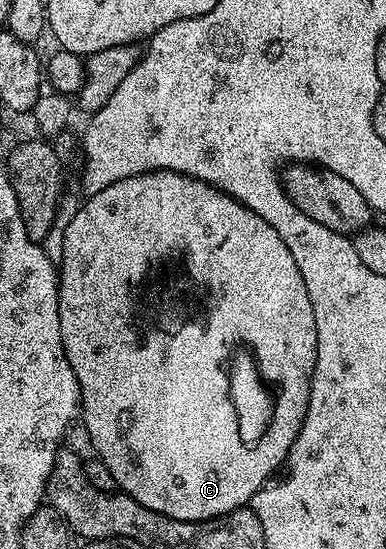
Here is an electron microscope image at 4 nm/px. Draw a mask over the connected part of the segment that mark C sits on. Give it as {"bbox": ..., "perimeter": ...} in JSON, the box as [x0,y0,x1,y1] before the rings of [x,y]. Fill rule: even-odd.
{"bbox":[57,170,316,522],"perimeter":[[[155,170],[151,174],[140,174],[139,176],[131,176],[127,180],[119,180],[115,184],[111,184],[107,188],[103,188],[103,192],[98,194],[90,194],[84,199],[83,205],[78,209],[76,214],[73,214],[72,220],[64,230],[63,238],[63,256],[59,263],[58,273],[58,296],[57,303],[59,304],[59,320],[60,320],[60,334],[63,336],[63,344],[65,345],[65,355],[67,356],[67,362],[71,365],[71,370],[76,376],[77,383],[80,386],[81,392],[81,421],[83,420],[87,434],[93,445],[97,446],[95,450],[96,457],[101,459],[102,462],[107,464],[107,468],[111,468],[111,476],[115,476],[118,487],[129,497],[136,500],[139,504],[143,504],[143,508],[151,508],[155,512],[159,512],[163,516],[168,518],[174,518],[175,520],[183,520],[184,522],[206,522],[212,518],[223,518],[225,515],[231,513],[233,510],[239,510],[248,507],[253,501],[255,492],[259,492],[261,487],[266,485],[269,473],[276,468],[277,465],[284,463],[288,459],[291,448],[295,444],[295,440],[299,436],[300,429],[303,428],[304,416],[308,411],[308,394],[311,388],[312,380],[310,376],[313,373],[316,362],[316,326],[315,315],[312,312],[311,300],[308,299],[307,287],[303,282],[303,275],[299,272],[299,268],[295,264],[295,256],[291,256],[291,250],[287,248],[287,238],[285,234],[275,232],[275,228],[271,228],[271,224],[267,224],[267,220],[263,220],[263,216],[259,216],[255,212],[251,212],[251,208],[247,208],[243,204],[239,204],[239,200],[235,200],[230,194],[225,194],[221,190],[216,190],[213,186],[207,182],[200,182],[197,178],[192,178],[186,174],[176,174],[170,170]],[[163,244],[169,244],[169,250],[163,250]],[[182,254],[183,262],[177,264],[177,257]],[[189,268],[211,268],[211,270],[219,270],[221,274],[221,288],[223,288],[223,298],[221,298],[221,314],[225,314],[223,322],[213,322],[211,326],[207,328],[191,328],[191,338],[179,338],[179,336],[173,336],[173,334],[181,334],[181,330],[185,330],[185,326],[197,326],[197,322],[205,322],[205,318],[209,318],[209,298],[213,298],[213,294],[209,294],[209,282],[197,282],[197,274],[193,274],[193,270]],[[151,338],[171,338],[171,344],[167,344],[167,350],[165,350],[165,344],[159,344],[159,354],[143,354],[147,352],[149,346],[153,346],[151,342],[157,342],[157,340],[151,340]],[[245,347],[250,352],[257,362],[258,372],[264,378],[266,383],[271,384],[272,389],[275,391],[275,397],[273,398],[273,415],[269,422],[269,426],[266,428],[266,432],[259,441],[256,443],[255,448],[250,448],[246,445],[246,442],[242,438],[242,427],[239,425],[239,414],[233,407],[229,410],[229,418],[221,418],[221,366],[229,369],[230,357],[234,353],[235,348]]]}

